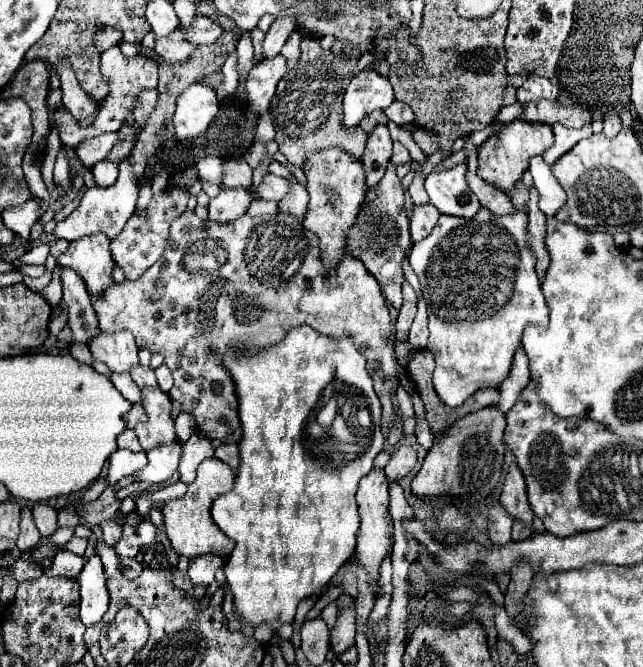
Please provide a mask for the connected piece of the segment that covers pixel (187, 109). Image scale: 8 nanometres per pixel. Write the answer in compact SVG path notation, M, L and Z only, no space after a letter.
M192 84L182 92L176 104L174 126L176 136L182 138L196 138L206 132L210 122L216 118L218 112L218 98L214 90L206 84Z

